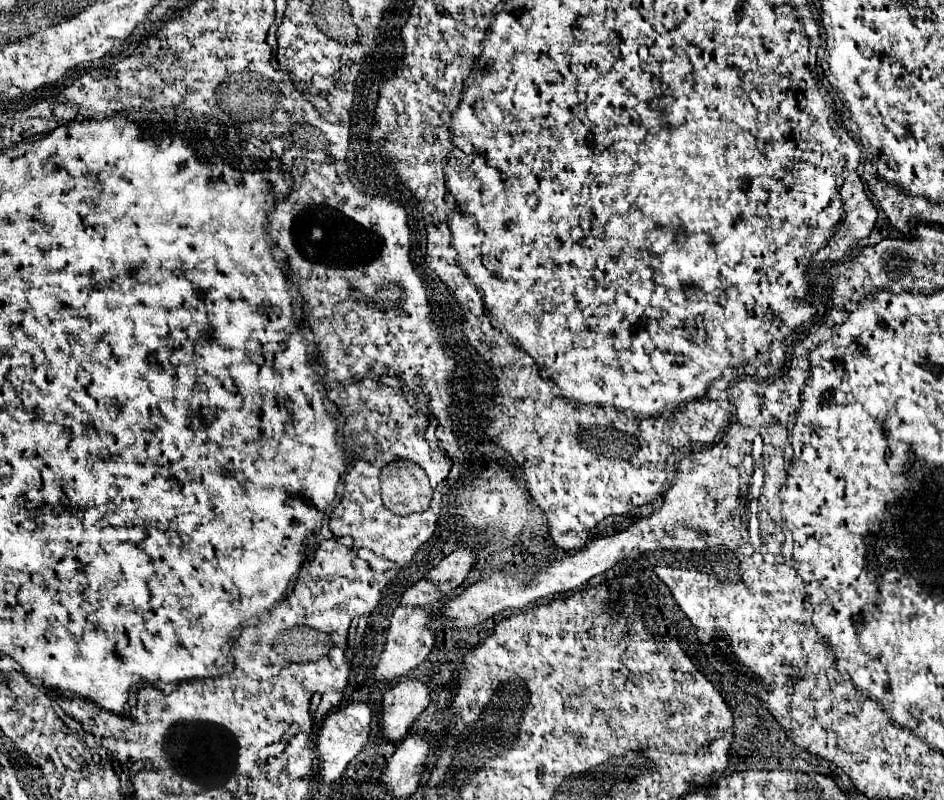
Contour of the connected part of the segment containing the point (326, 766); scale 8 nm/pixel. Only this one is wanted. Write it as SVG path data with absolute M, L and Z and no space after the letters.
M351 702L345 708L339 708L335 714L329 714L323 728L317 736L317 752L319 752L319 766L321 766L321 780L333 782L343 774L347 764L365 750L371 730L371 706L367 702Z

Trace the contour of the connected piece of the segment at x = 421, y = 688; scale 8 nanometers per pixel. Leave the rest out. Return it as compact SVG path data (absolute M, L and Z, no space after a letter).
M405 678L383 694L383 738L401 740L417 716L429 706L431 688L419 678Z

